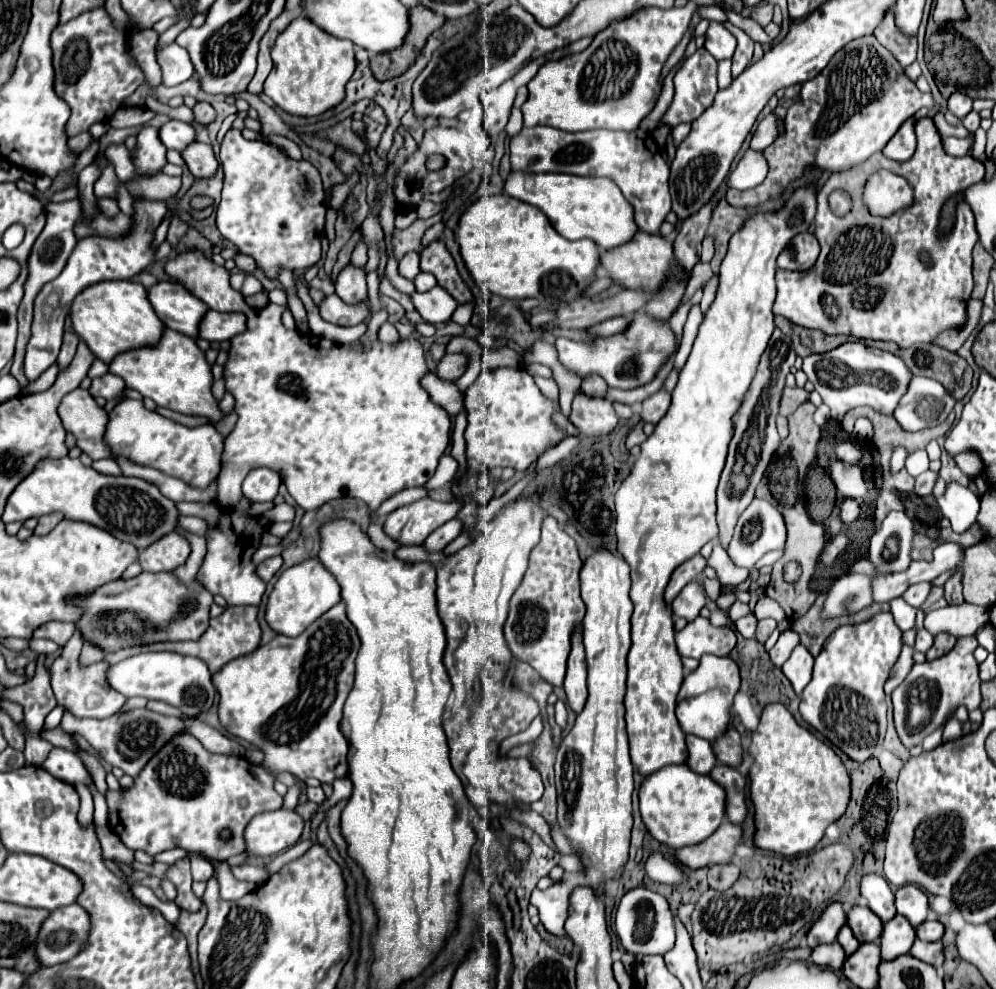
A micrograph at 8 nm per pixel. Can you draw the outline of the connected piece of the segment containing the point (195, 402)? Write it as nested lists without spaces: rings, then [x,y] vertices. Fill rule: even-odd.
[[[165,329],[159,343],[153,347],[137,347],[117,355],[109,363],[109,373],[121,377],[127,389],[139,391],[143,397],[153,399],[159,407],[169,407],[187,415],[205,415],[211,421],[219,421],[223,415],[217,411],[217,401],[211,395],[211,365],[205,361],[203,351],[195,341],[173,329]]]

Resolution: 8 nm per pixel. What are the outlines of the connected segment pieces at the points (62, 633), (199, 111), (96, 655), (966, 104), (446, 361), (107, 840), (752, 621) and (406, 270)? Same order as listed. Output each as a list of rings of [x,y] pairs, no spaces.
[[[49,621],[45,625],[41,625],[33,637],[35,639],[49,639],[49,641],[55,641],[57,645],[63,647],[65,639],[69,639],[69,635],[73,635],[73,623],[61,623],[61,621]]]
[[[203,101],[193,107],[193,115],[195,115],[195,123],[199,123],[203,127],[209,127],[217,117],[215,109],[209,103],[203,103]]]
[[[83,641],[83,649],[81,649],[81,663],[95,663],[101,661],[105,655],[105,651],[89,641]]]
[[[955,91],[951,97],[949,97],[949,111],[955,115],[955,117],[959,117],[959,119],[963,119],[969,111],[971,111],[971,99],[967,97],[967,95],[961,95],[959,91]]]
[[[463,353],[459,355],[445,355],[439,363],[437,363],[437,371],[435,375],[443,381],[455,381],[463,375],[467,367],[467,357]]]
[[[94,825],[96,835],[102,846],[103,856],[107,859],[118,859],[130,867],[134,862],[134,851],[127,848],[109,826]]]
[[[751,613],[735,621],[735,631],[741,633],[745,639],[753,639],[755,627],[757,627],[757,619],[755,619],[755,615],[751,615]]]
[[[409,251],[401,263],[399,263],[399,273],[407,279],[413,279],[419,273],[419,253],[417,251]]]

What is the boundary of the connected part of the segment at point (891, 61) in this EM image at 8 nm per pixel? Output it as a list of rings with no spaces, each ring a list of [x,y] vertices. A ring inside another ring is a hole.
[[[873,35],[855,39],[837,51],[821,75],[803,83],[801,99],[789,107],[783,119],[783,135],[763,151],[769,161],[767,179],[749,191],[729,189],[725,199],[733,207],[753,207],[779,197],[793,179],[803,175],[807,165],[843,171],[863,163],[887,145],[903,121],[913,117],[921,107],[931,105],[931,95],[917,89],[897,59]]]

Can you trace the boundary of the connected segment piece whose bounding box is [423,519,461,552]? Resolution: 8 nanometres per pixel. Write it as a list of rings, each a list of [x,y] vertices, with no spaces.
[[[457,519],[448,521],[441,527],[437,528],[429,537],[424,541],[423,546],[429,552],[443,550],[461,531],[461,523]]]

